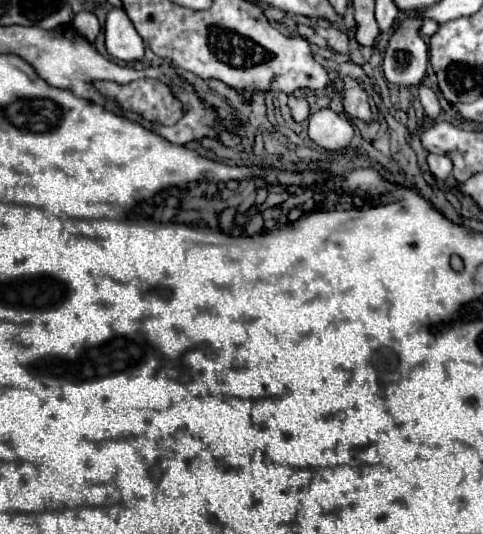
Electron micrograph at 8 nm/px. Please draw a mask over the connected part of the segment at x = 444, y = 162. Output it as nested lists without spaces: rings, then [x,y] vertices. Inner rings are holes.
[[[429,154],[427,156],[427,164],[429,164],[429,170],[439,178],[439,180],[445,180],[451,170],[453,170],[453,164],[447,156],[439,156],[439,154]]]

